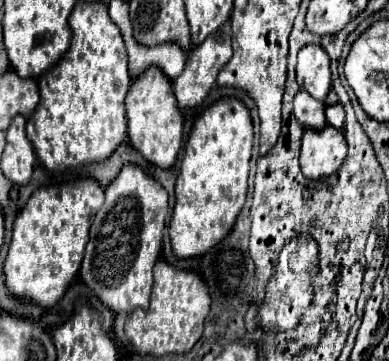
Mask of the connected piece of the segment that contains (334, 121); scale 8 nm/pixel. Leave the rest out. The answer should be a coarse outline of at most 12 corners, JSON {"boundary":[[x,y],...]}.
{"boundary":[[326,106],[326,120],[340,130],[344,126],[344,108]]}

